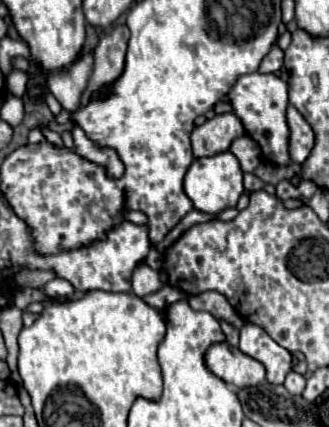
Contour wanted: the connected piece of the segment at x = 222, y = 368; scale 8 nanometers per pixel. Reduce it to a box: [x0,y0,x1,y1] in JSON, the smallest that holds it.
[206,342,266,388]

